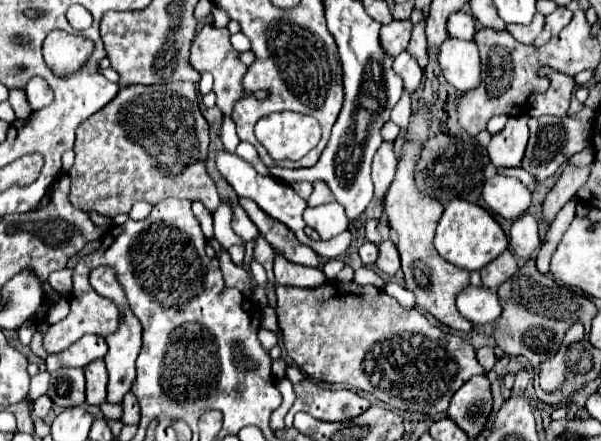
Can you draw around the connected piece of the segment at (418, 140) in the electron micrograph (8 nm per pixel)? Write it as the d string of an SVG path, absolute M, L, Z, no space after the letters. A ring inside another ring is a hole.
M427 106L415 110L409 118L405 146L401 150L401 158L397 162L395 178L383 198L383 218L389 224L391 230L397 234L397 250L401 256L401 270L405 278L405 288L415 292L417 306L429 314L433 314L441 324L447 324L455 330L473 330L473 324L469 324L465 318L461 318L459 310L455 308L455 296L469 286L469 274L463 268L457 268L443 260L435 246L433 236L437 222L441 218L443 206L435 198L429 198L427 194L421 194L415 186L415 166L417 158L421 156L423 142L429 138L429 124L431 124L431 110Z

